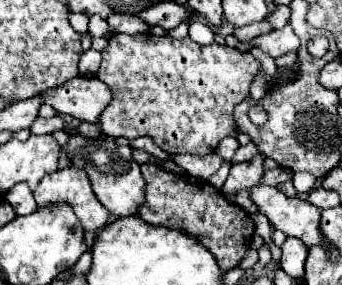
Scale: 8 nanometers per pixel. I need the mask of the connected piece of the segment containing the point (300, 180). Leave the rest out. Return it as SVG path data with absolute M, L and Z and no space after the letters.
M295 173L293 175L293 185L297 189L297 193L309 193L315 185L315 177L311 173Z

